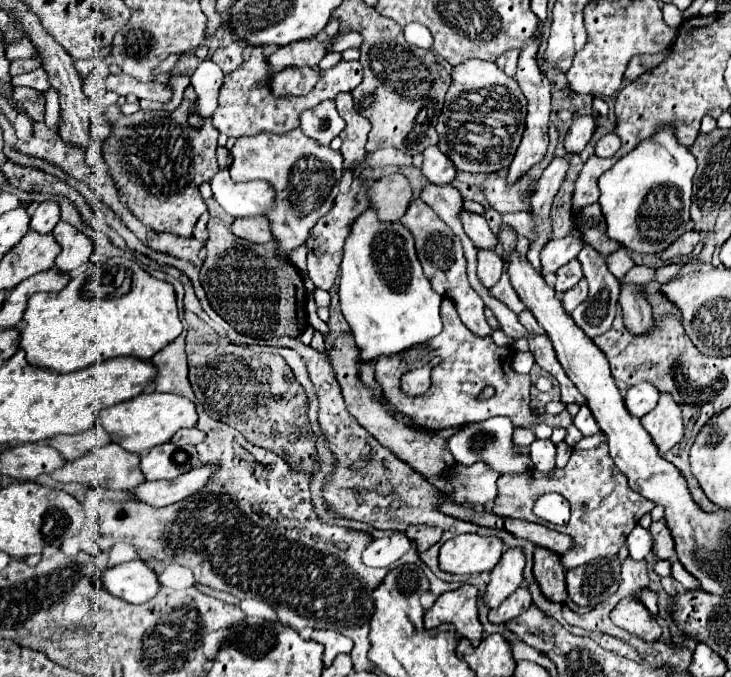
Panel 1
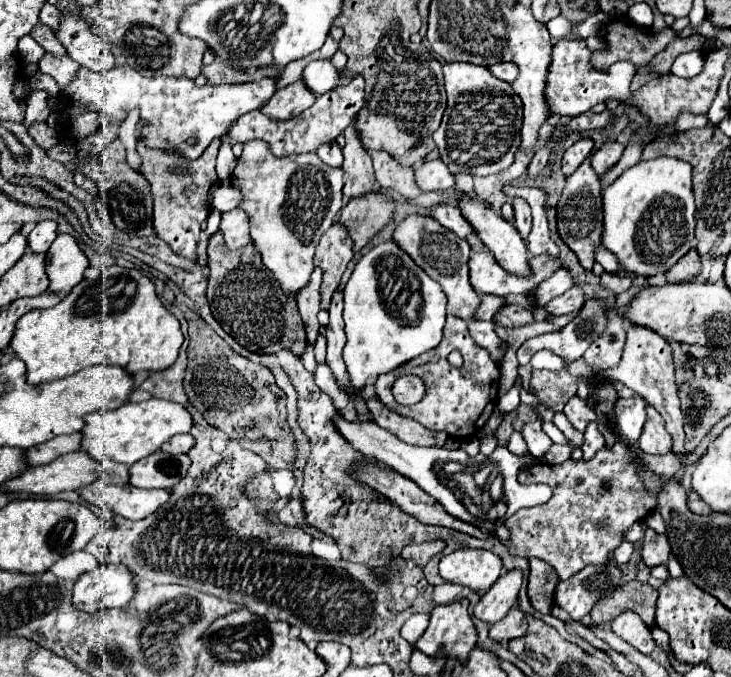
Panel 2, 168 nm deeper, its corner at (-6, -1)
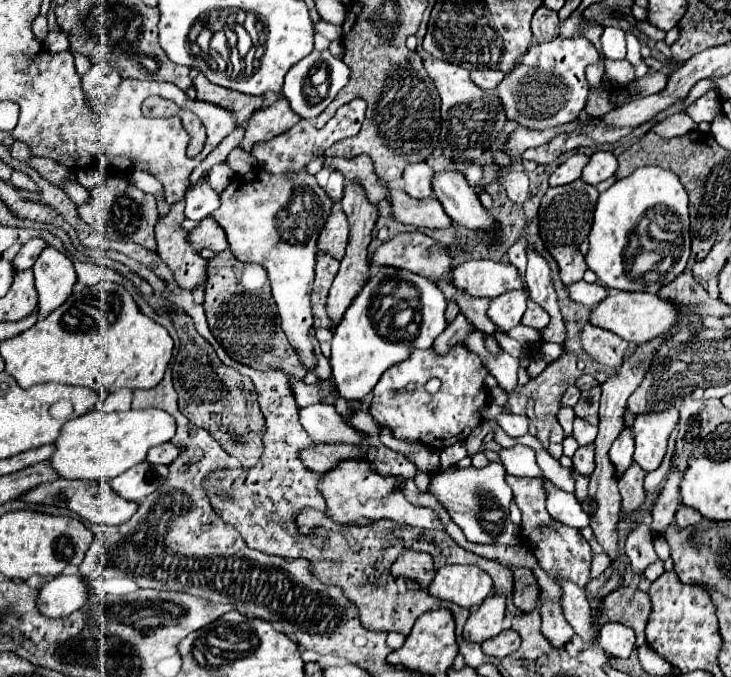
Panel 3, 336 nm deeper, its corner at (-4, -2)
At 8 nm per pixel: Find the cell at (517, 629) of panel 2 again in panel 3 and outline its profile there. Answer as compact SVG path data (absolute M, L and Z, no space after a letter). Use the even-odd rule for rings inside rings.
M503 630L499 632L495 638L489 638L481 644L483 652L489 656L497 656L497 658L505 658L507 654L515 652L521 646L521 638L515 630Z

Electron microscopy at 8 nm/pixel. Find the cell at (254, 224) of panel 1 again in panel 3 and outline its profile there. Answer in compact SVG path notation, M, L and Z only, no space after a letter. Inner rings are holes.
M213 216L201 220L199 226L189 232L189 242L197 250L211 248L213 252L223 252L223 250L229 248L227 234L225 234L225 230L219 226L219 222Z

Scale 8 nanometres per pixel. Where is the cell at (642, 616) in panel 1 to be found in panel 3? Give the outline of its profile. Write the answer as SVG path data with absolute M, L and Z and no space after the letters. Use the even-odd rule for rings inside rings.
M607 622L599 630L599 642L607 650L607 654L617 658L629 658L633 650L637 650L635 644L635 632L619 622Z

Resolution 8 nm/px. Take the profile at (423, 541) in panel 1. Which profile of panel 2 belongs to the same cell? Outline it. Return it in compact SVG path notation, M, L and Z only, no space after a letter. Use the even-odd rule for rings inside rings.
M429 541L429 543L411 543L401 551L405 561L415 561L419 567L425 567L427 561L445 549L445 541Z

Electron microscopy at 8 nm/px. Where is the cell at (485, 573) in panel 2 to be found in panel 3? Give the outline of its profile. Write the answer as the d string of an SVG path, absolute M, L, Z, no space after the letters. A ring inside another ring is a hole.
M447 564L435 572L429 592L441 600L455 602L463 608L481 604L493 590L491 576L479 566Z

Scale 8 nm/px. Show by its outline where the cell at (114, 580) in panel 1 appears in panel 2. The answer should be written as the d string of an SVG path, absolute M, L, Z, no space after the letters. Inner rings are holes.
M99 565L73 583L73 607L93 613L111 607L125 607L135 595L133 575L123 565Z

